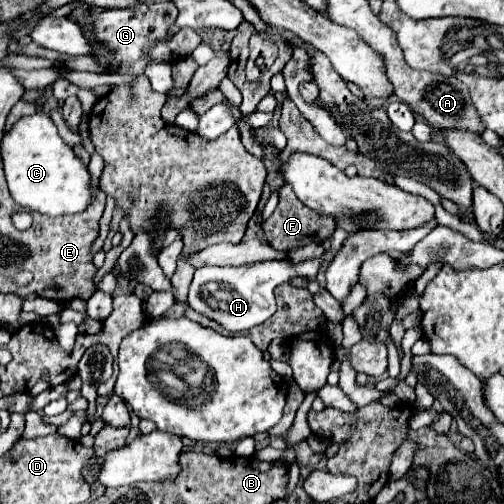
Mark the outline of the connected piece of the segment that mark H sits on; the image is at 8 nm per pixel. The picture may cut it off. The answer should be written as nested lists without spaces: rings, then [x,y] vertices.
[[[324,255],[300,263],[282,259],[282,261],[248,263],[238,267],[200,267],[196,269],[194,281],[190,285],[188,303],[194,311],[222,323],[224,329],[228,331],[248,331],[256,325],[262,325],[276,312],[277,304],[273,298],[273,291],[278,283],[290,281],[294,277],[316,279],[322,267],[324,267]]]

